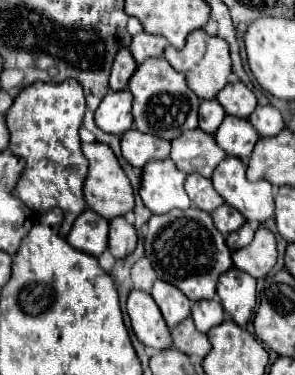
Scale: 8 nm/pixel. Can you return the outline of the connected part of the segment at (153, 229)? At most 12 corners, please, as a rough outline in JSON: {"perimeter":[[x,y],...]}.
{"perimeter":[[201,209],[151,215],[147,257],[191,301],[229,269],[225,237]]}

